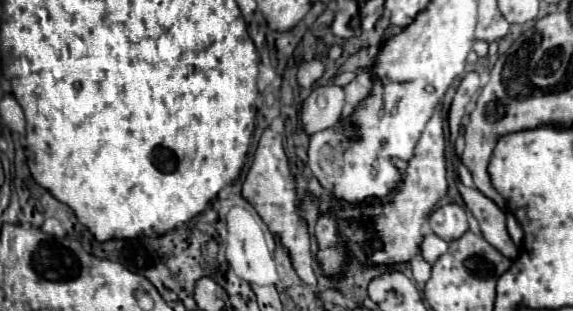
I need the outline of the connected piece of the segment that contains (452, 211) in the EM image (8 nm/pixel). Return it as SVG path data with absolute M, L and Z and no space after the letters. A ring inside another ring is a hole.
M442 205L436 211L430 213L430 229L446 239L446 243L462 237L468 231L468 223L466 223L466 211L460 205Z

